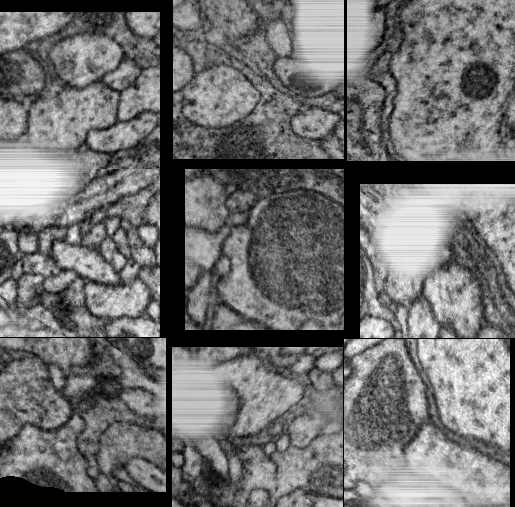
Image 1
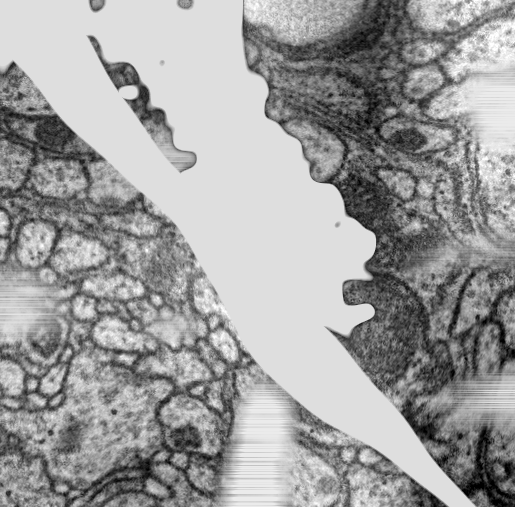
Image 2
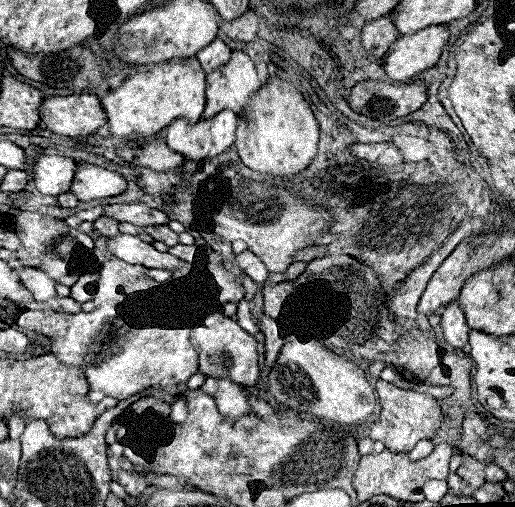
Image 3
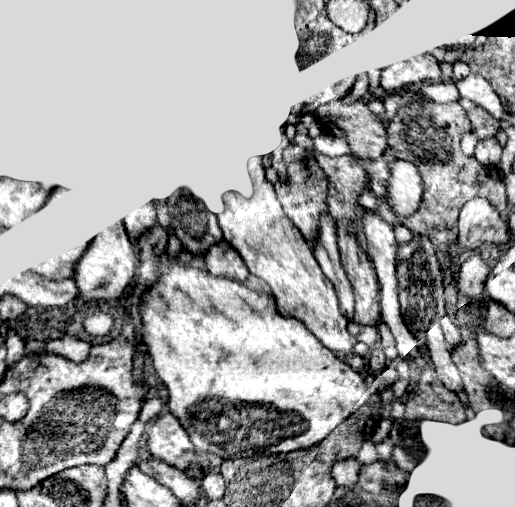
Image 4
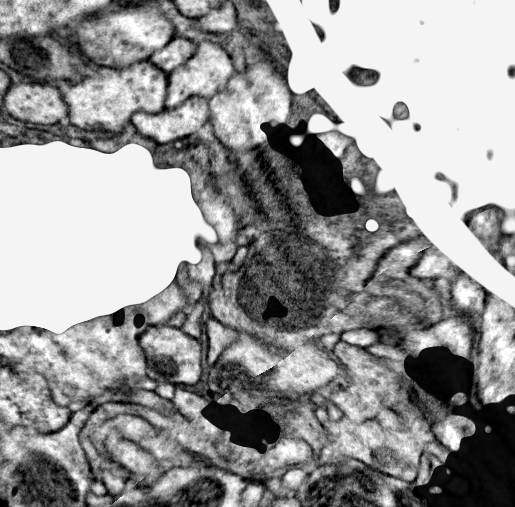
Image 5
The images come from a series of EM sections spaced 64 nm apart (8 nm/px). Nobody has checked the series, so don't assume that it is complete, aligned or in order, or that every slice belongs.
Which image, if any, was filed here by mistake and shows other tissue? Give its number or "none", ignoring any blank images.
4

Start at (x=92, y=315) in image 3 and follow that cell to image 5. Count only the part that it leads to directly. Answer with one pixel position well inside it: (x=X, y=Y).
(x=84, y=354)

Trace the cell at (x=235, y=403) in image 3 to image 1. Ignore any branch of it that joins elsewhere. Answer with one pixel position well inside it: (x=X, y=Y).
(x=209, y=447)

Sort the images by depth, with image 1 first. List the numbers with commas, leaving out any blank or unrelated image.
1, 5, 2, 3

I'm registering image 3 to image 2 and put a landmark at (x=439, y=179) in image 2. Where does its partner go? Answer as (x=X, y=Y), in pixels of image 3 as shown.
(x=428, y=140)

